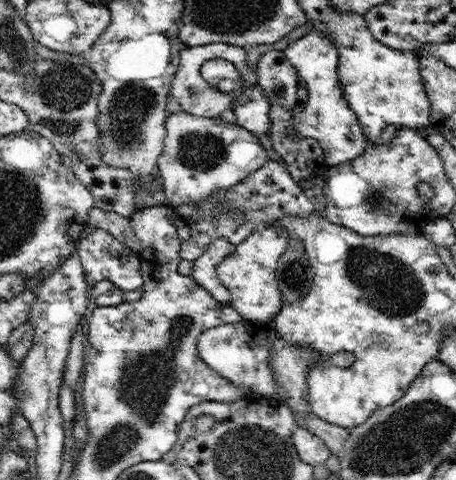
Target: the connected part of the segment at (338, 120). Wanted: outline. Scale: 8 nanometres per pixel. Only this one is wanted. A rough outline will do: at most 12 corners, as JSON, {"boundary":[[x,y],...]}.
{"boundary":[[313,29],[282,53],[307,83],[290,129],[329,166],[367,150],[337,75],[333,38]]}

